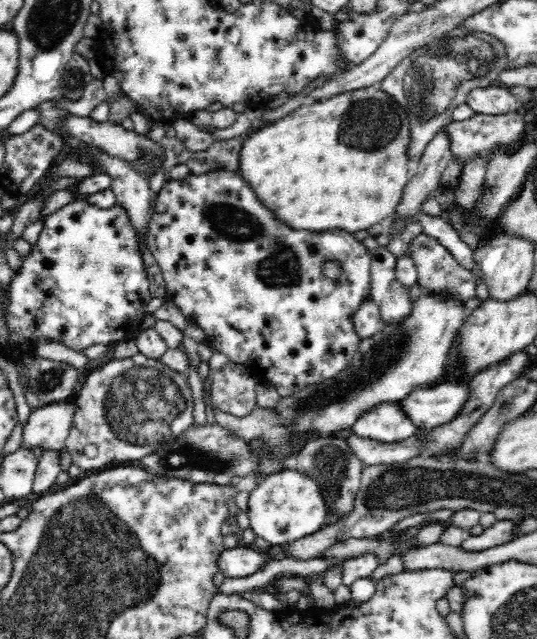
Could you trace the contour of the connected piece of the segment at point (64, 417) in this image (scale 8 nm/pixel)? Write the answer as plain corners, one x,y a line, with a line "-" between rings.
72,400
63,402
51,403
44,405
40,409
33,412
26,426
23,428
23,448
31,449
32,446
37,445
41,449
51,448
53,450
61,450
64,443
69,437
69,431
73,427
73,417
77,414
78,404

